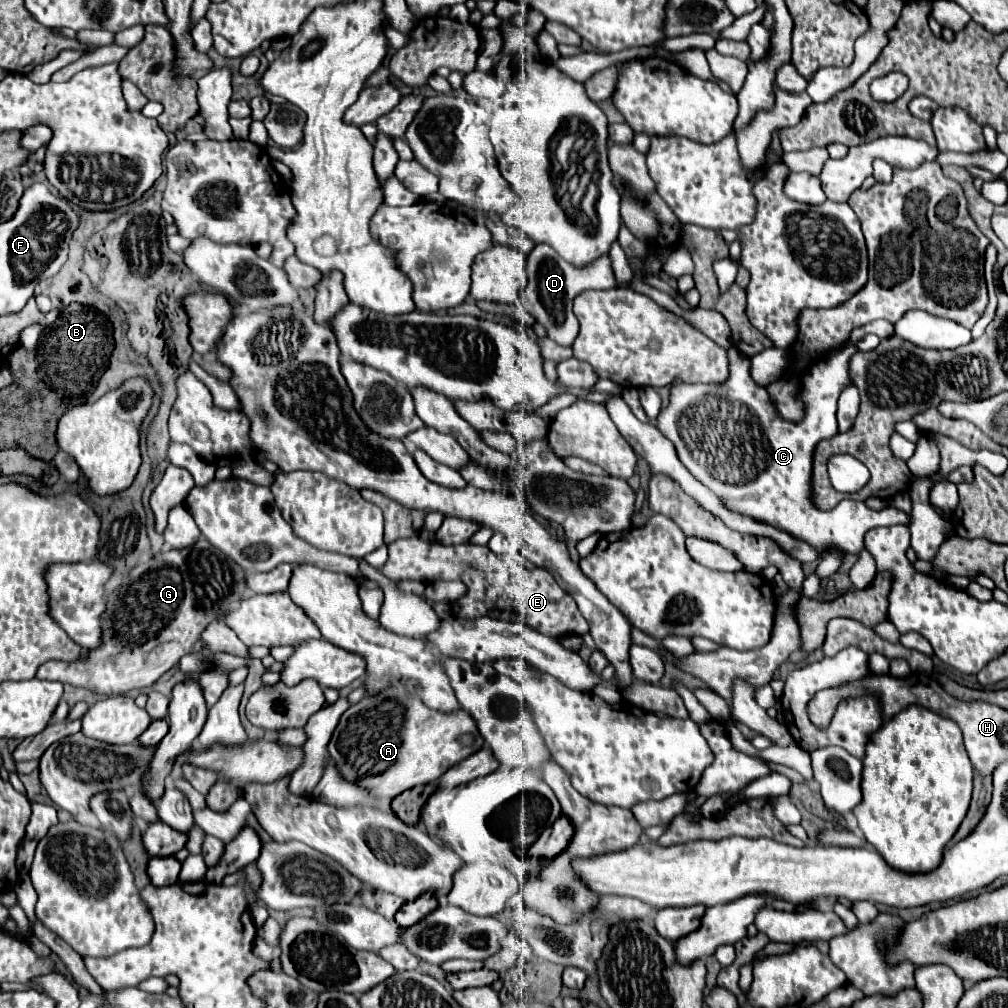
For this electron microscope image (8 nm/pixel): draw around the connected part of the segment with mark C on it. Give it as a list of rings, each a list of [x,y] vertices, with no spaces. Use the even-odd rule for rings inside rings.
[[[873,320],[857,330],[851,332],[851,338],[847,344],[833,356],[823,358],[805,374],[801,398],[805,402],[807,414],[801,422],[785,422],[777,416],[775,408],[769,402],[769,396],[765,394],[765,388],[759,386],[751,378],[751,360],[735,350],[733,346],[727,350],[729,358],[729,376],[723,384],[717,386],[705,386],[705,384],[675,384],[671,388],[669,406],[665,406],[657,418],[657,428],[665,438],[669,438],[677,450],[677,456],[681,458],[681,464],[693,474],[695,480],[699,480],[703,486],[707,486],[725,508],[731,512],[749,516],[757,522],[769,524],[777,530],[783,530],[791,534],[797,540],[807,542],[813,546],[819,554],[827,550],[837,550],[845,554],[859,554],[863,550],[863,536],[867,530],[877,526],[895,526],[895,524],[907,524],[909,516],[897,508],[883,508],[883,510],[871,510],[863,502],[857,500],[843,500],[837,504],[835,510],[821,510],[813,502],[813,452],[815,446],[821,440],[833,438],[837,430],[837,400],[839,394],[845,390],[845,386],[851,384],[849,380],[849,360],[857,352],[857,342],[863,340],[867,334],[875,334],[879,338],[893,336],[893,324],[885,320]]]

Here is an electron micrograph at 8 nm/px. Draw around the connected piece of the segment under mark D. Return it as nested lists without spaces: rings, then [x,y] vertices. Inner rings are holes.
[[[537,244],[533,248],[533,252],[527,258],[527,274],[529,274],[529,282],[527,282],[525,290],[521,292],[523,308],[547,330],[547,338],[551,338],[553,342],[557,342],[559,346],[565,346],[565,348],[573,346],[573,342],[579,334],[579,322],[571,310],[573,298],[577,294],[581,294],[583,290],[605,290],[605,288],[617,286],[609,254],[599,256],[593,264],[577,268],[577,266],[571,266],[569,262],[565,262],[547,244]]]

